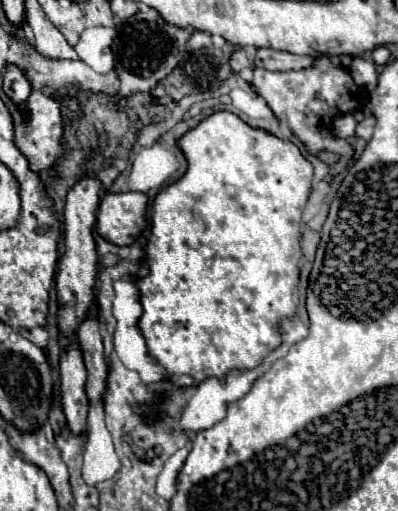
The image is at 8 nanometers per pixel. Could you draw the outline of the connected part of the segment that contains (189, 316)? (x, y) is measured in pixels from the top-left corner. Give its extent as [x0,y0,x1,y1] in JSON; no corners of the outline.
[136,111,312,383]

